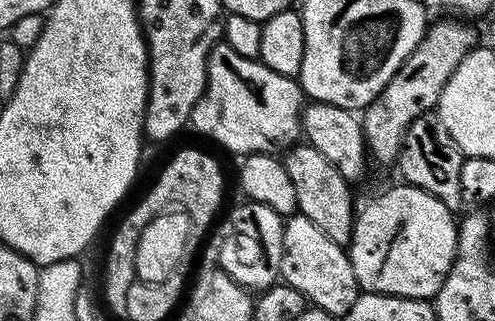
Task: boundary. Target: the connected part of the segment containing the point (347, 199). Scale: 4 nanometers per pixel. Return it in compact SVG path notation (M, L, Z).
M296 144L285 149L282 161L294 184L297 211L306 216L306 220L318 224L318 228L322 228L322 232L326 232L326 236L330 236L334 244L347 248L352 242L358 213L358 202L352 199L353 183L342 176L342 172L338 172L338 168L334 168L334 164L326 160L326 156L322 156L318 148L307 144Z

